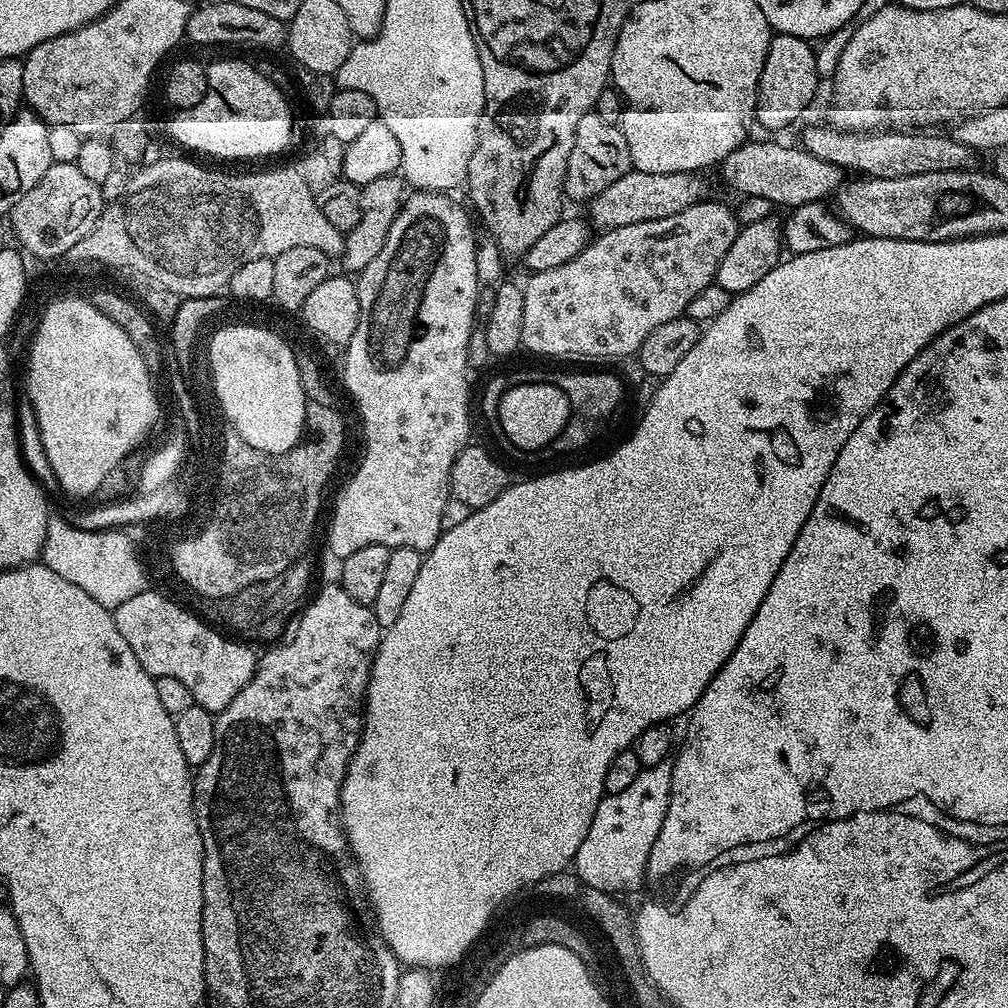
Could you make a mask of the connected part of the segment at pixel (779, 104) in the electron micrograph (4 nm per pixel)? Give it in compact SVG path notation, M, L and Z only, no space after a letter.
M773 35L756 91L755 123L772 132L790 127L803 114L804 104L815 98L816 83L821 80L816 72L816 53L809 41L797 36Z

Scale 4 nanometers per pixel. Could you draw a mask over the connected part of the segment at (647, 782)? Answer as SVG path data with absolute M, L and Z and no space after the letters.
M665 762L649 768L641 767L638 778L634 778L634 782L626 786L626 790L618 790L618 794L606 794L601 798L598 810L594 810L594 822L590 822L590 830L586 830L586 838L582 838L582 846L578 846L578 854L573 860L574 874L584 876L592 886L598 888L629 888L633 893L639 891L647 877L650 850L654 850L654 842L658 842L662 822L668 813L671 789L672 766Z

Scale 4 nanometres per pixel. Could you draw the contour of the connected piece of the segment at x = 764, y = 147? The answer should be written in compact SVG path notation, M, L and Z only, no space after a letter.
M754 140L741 144L718 165L721 178L734 191L740 192L741 197L766 198L769 205L781 204L784 210L791 210L815 200L823 201L845 183L844 169L813 156L803 147L791 148L788 144L775 144L772 140Z

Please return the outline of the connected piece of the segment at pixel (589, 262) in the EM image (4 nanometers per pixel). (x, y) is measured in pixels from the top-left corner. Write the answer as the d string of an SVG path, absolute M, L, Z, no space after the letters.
M712 203L695 204L678 214L670 214L670 218L654 218L650 222L634 222L634 226L618 226L601 231L592 243L586 246L586 250L578 254L578 258L570 258L570 262L562 266L554 266L554 270L531 273L527 277L529 280L523 281L522 284L526 302L526 310L522 314L523 347L525 349L528 347L536 356L628 356L631 352L632 355L639 353L642 342L646 342L650 330L685 315L690 302L694 302L694 298L702 294L702 290L706 290L706 286L710 286L716 279L718 266L726 250L730 250L730 242L734 242L736 237L738 221L731 207L728 209L724 204Z

